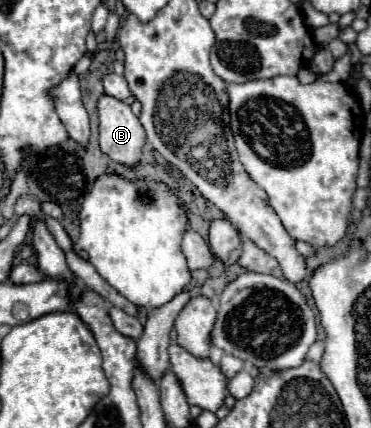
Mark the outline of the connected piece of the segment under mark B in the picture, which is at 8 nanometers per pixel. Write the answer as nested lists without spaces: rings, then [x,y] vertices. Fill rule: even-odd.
[[[102,94],[96,108],[100,122],[100,150],[124,166],[140,162],[140,148],[146,144],[146,132],[130,106]]]

